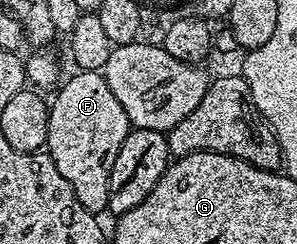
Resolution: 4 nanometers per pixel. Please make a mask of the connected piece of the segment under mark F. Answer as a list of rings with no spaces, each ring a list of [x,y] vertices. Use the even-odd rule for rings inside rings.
[[[78,70],[57,87],[54,102],[49,103],[50,119],[45,149],[60,168],[60,176],[72,184],[76,200],[95,216],[101,215],[108,204],[112,164],[120,152],[120,144],[131,132],[132,125],[124,108],[112,94],[102,72]]]

